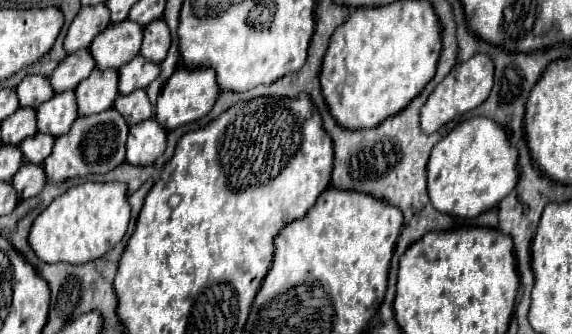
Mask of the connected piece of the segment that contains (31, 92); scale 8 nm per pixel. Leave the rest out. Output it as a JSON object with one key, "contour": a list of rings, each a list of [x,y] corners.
{"contour":[[[42,75],[24,77],[16,87],[16,93],[20,99],[20,107],[30,107],[30,109],[38,109],[42,103],[46,103],[54,95],[48,79]]]}

